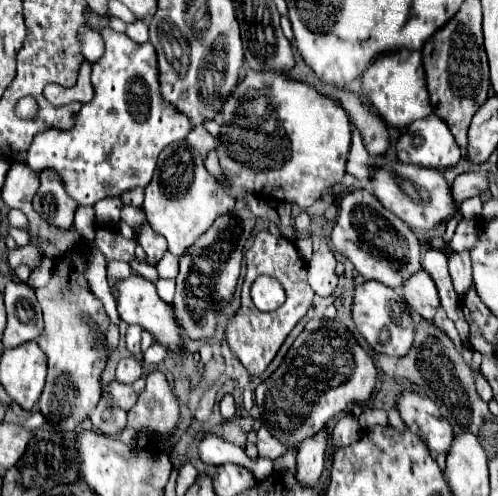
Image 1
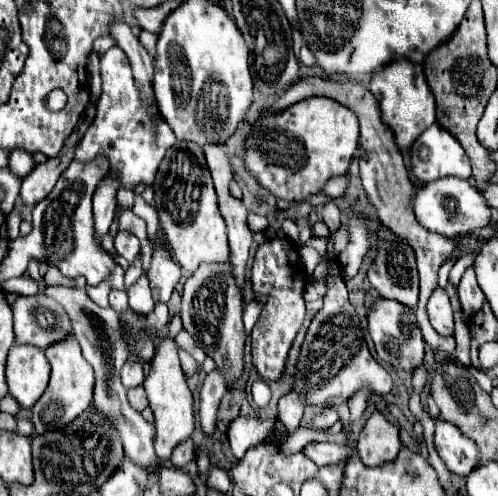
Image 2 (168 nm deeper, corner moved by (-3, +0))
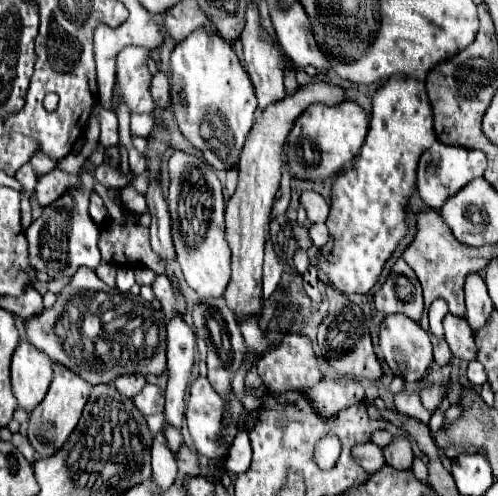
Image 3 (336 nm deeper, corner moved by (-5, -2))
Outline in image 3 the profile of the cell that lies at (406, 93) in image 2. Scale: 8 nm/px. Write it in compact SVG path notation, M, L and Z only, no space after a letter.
M393 76L377 88L373 96L371 124L365 144L359 152L357 164L341 172L333 182L331 212L327 218L329 242L319 250L317 264L325 272L325 278L343 294L367 294L381 276L381 270L399 240L405 236L405 206L415 186L415 172L421 152L437 140L433 130L433 108L425 90L425 82L411 76Z

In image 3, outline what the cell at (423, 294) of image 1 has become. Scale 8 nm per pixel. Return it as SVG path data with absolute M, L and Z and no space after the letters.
M447 314L443 318L443 328L445 328L445 340L447 340L453 356L461 358L465 362L473 360L477 354L477 348L473 342L473 330L467 324L467 320Z

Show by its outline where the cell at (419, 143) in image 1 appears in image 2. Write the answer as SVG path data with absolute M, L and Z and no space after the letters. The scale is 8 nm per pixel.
M441 126L427 128L411 148L413 174L419 182L435 182L445 176L471 178L471 160L459 142Z

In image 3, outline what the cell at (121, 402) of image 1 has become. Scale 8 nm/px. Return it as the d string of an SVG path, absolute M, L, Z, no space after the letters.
M147 384L135 398L133 398L135 408L139 408L139 412L143 414L157 414L163 412L165 406L165 394L159 386Z

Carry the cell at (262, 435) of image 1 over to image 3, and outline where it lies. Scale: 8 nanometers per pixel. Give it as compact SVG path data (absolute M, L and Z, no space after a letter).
M371 442L353 446L351 456L353 456L353 460L355 460L367 474L369 474L369 472L377 472L377 468L381 468L381 464L385 464L385 458L383 458L383 454L381 454L381 448L375 446L375 444L371 444Z

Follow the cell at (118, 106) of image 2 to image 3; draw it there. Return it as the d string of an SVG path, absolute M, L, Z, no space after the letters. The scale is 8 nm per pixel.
M127 46L117 54L117 74L113 86L113 110L121 104L129 108L129 112L153 112L155 104L149 94L151 72L145 64L149 56L147 48Z

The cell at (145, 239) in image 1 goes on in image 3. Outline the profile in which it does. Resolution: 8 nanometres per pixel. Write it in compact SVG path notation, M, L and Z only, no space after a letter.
M157 274L155 280L153 280L153 284L151 284L151 288L153 288L155 298L161 302L163 312L167 314L167 316L165 316L167 320L169 320L169 316L171 316L173 312L179 312L179 314L185 312L185 306L175 306L177 298L175 298L175 292L173 292L173 288L171 288L171 282L169 282L169 278L167 278L165 274Z

